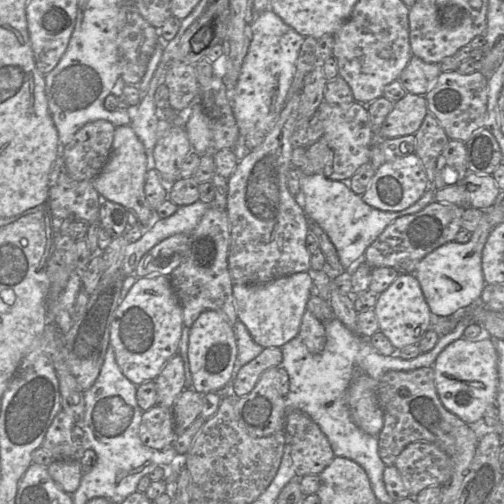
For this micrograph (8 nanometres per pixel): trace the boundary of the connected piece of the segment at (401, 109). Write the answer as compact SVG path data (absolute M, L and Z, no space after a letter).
M407 92L403 98L394 103L393 110L376 133L376 140L415 135L427 112L425 96Z

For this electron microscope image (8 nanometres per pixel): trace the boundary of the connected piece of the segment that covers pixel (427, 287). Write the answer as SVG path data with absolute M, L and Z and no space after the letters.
M484 214L467 243L447 242L427 254L413 274L419 281L430 311L437 316L449 316L461 308L479 303L486 282L482 271L482 252L492 230L489 215Z

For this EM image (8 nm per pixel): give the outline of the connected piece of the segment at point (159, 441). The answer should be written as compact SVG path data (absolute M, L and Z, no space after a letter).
M155 405L143 412L139 438L145 446L162 450L173 446L176 437L172 408Z

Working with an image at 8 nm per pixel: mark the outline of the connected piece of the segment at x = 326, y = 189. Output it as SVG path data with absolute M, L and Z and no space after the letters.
M299 170L299 183L301 187L301 205L307 217L315 221L328 235L336 248L342 267L346 270L356 259L363 257L366 249L397 218L414 214L428 204L435 201L435 189L429 183L429 189L413 205L398 211L389 212L374 208L362 199L361 195L354 193L350 186L350 179L334 181L323 173L306 175Z

